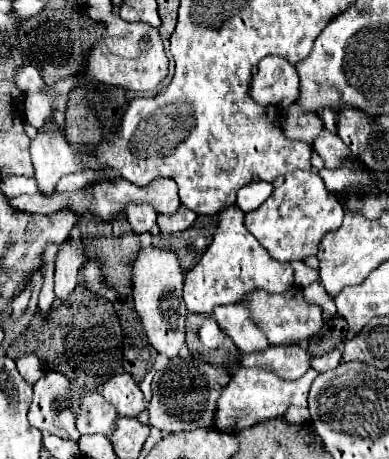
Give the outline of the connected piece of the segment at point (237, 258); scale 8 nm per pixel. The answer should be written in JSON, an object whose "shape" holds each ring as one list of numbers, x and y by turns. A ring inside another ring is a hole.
{"shape":[[230,206,230,210,220,212,220,222,212,240,212,254,208,254,208,268,198,268,196,274,186,274,184,302,188,312,212,314,214,306,236,304,254,290,282,294,292,286,294,286,292,266,272,260,270,254,260,246,260,242,246,230,244,212,238,206],[224,268,226,274,210,274]]}

